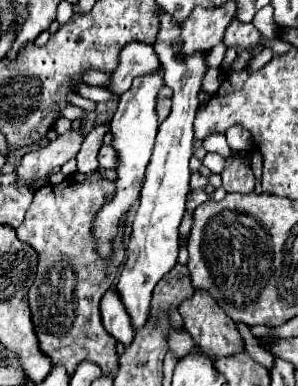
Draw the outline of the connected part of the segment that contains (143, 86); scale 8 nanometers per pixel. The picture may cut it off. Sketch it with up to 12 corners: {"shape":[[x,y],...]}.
{"shape":[[161,71],[141,75],[111,119],[115,197],[97,213],[97,253],[111,255],[137,203],[159,127]]}

